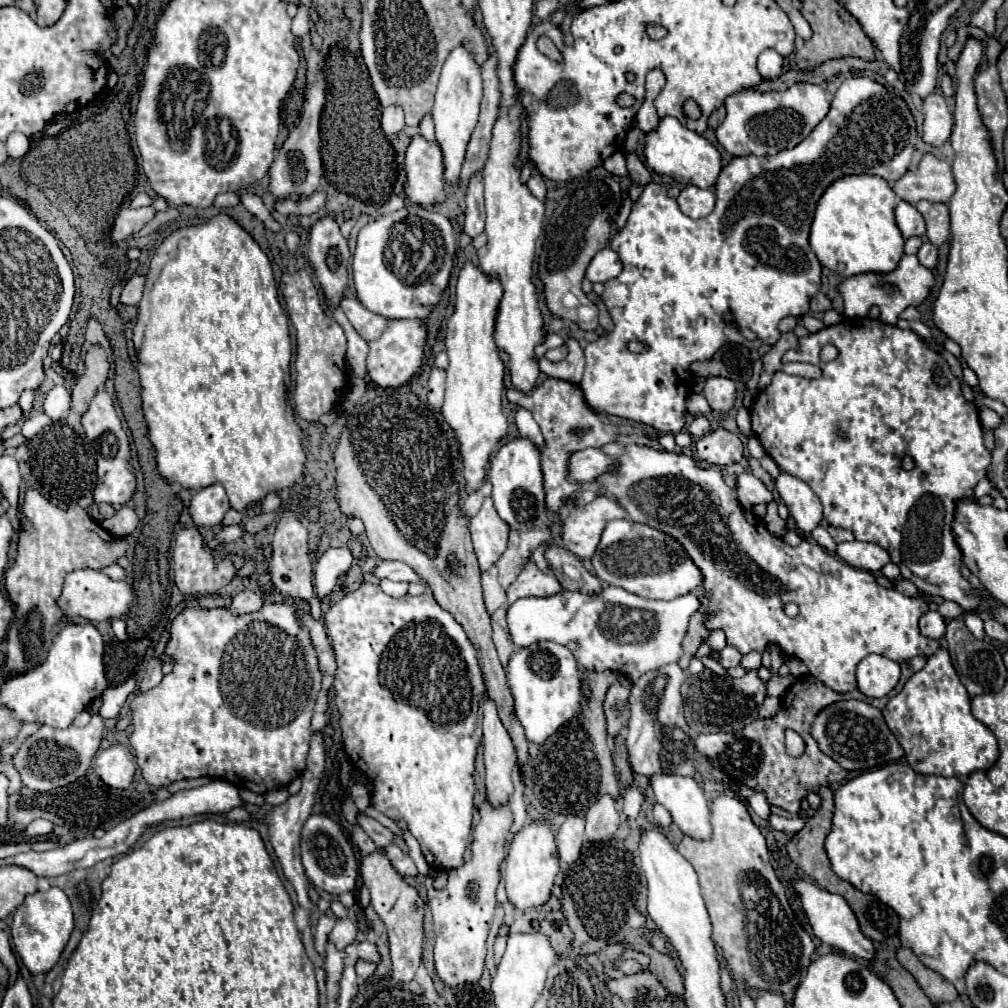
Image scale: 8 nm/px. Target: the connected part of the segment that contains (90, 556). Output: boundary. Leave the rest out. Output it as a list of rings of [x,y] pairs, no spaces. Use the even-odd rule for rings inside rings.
[[[34,488],[26,490],[20,514],[18,554],[14,564],[6,572],[6,590],[10,600],[16,604],[14,620],[6,634],[8,672],[24,672],[38,666],[48,654],[52,636],[56,636],[56,632],[60,632],[68,624],[66,616],[56,604],[66,574],[80,568],[110,566],[128,550],[126,538],[116,538],[100,528],[78,504],[62,510],[48,502]]]

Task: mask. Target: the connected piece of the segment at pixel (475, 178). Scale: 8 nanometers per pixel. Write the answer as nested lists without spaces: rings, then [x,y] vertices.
[[[472,174],[466,190],[464,232],[474,238],[484,230],[484,182],[482,174]]]

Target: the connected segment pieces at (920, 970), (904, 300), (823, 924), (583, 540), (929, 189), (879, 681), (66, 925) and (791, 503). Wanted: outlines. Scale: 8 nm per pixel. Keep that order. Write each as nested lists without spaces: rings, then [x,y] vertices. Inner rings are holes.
[[[900,948],[898,950],[898,962],[916,978],[916,982],[922,986],[922,990],[926,992],[926,996],[932,1002],[952,1002],[958,998],[956,988],[942,978],[940,974],[936,974],[934,970],[928,970],[910,948]]]
[[[904,254],[898,268],[888,274],[870,274],[868,272],[868,274],[858,274],[858,276],[842,280],[840,292],[844,298],[844,314],[848,318],[862,318],[868,314],[868,308],[872,304],[876,304],[880,308],[880,320],[884,324],[896,326],[900,312],[908,306],[920,306],[928,298],[934,282],[936,282],[934,274],[928,268],[924,268],[916,256]]]
[[[804,880],[794,882],[794,888],[802,896],[802,906],[804,906],[804,912],[808,916],[808,922],[810,922],[816,938],[822,940],[822,944],[838,948],[838,950],[842,950],[850,956],[872,962],[872,954],[876,954],[876,946],[874,946],[872,940],[868,940],[868,938],[864,938],[864,934],[860,934],[860,924],[856,922],[856,916],[852,914],[852,908],[848,906],[848,902],[842,896],[830,894],[828,890],[820,888],[816,884],[804,882]]]
[[[598,496],[590,504],[576,506],[576,510],[568,514],[562,526],[564,546],[578,558],[592,558],[608,520],[626,516],[628,514],[624,506],[620,506],[616,498],[608,496]]]
[[[924,154],[918,170],[906,172],[894,184],[894,192],[898,198],[910,204],[918,204],[920,200],[946,204],[956,192],[956,182],[952,176],[952,168],[946,160]]]
[[[870,654],[856,670],[858,690],[872,698],[886,696],[900,680],[900,666],[880,654]]]
[[[50,888],[48,892],[36,892],[28,896],[24,904],[14,912],[14,920],[10,926],[11,941],[30,974],[46,974],[54,968],[73,930],[74,918],[70,900],[60,888]]]
[[[782,472],[776,478],[776,490],[782,498],[782,502],[788,506],[796,526],[804,532],[810,534],[824,518],[822,512],[822,502],[820,498],[810,490],[808,484],[798,480],[792,474]]]

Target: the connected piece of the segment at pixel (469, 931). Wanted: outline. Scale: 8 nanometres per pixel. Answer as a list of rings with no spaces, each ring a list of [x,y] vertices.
[[[488,800],[482,806],[480,822],[472,836],[472,858],[460,868],[448,872],[448,884],[442,890],[432,886],[432,878],[426,878],[428,902],[434,918],[436,946],[434,962],[438,976],[448,986],[466,982],[478,982],[484,970],[486,958],[486,936],[496,908],[496,888],[500,884],[500,866],[506,858],[506,840],[510,836],[512,810],[508,806],[492,806]]]

